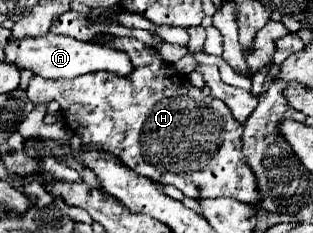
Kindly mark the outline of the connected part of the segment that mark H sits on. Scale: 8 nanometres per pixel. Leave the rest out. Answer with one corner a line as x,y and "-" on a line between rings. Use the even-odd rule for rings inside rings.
114,37
114,41
108,41
108,45
130,57
134,67
130,75
120,77
108,71
98,71
74,79
44,79
34,75
26,91
28,99
32,103
58,101
68,127
82,137
82,145
102,145
138,175
144,175
154,183
174,185
192,199
232,197
256,207
258,201
262,201
262,195
258,193
254,171
242,153
244,125
234,121
226,103
212,95
204,95
202,89
196,89
186,75
182,81
182,75
174,69
174,65
166,65
154,47
148,47
138,39

